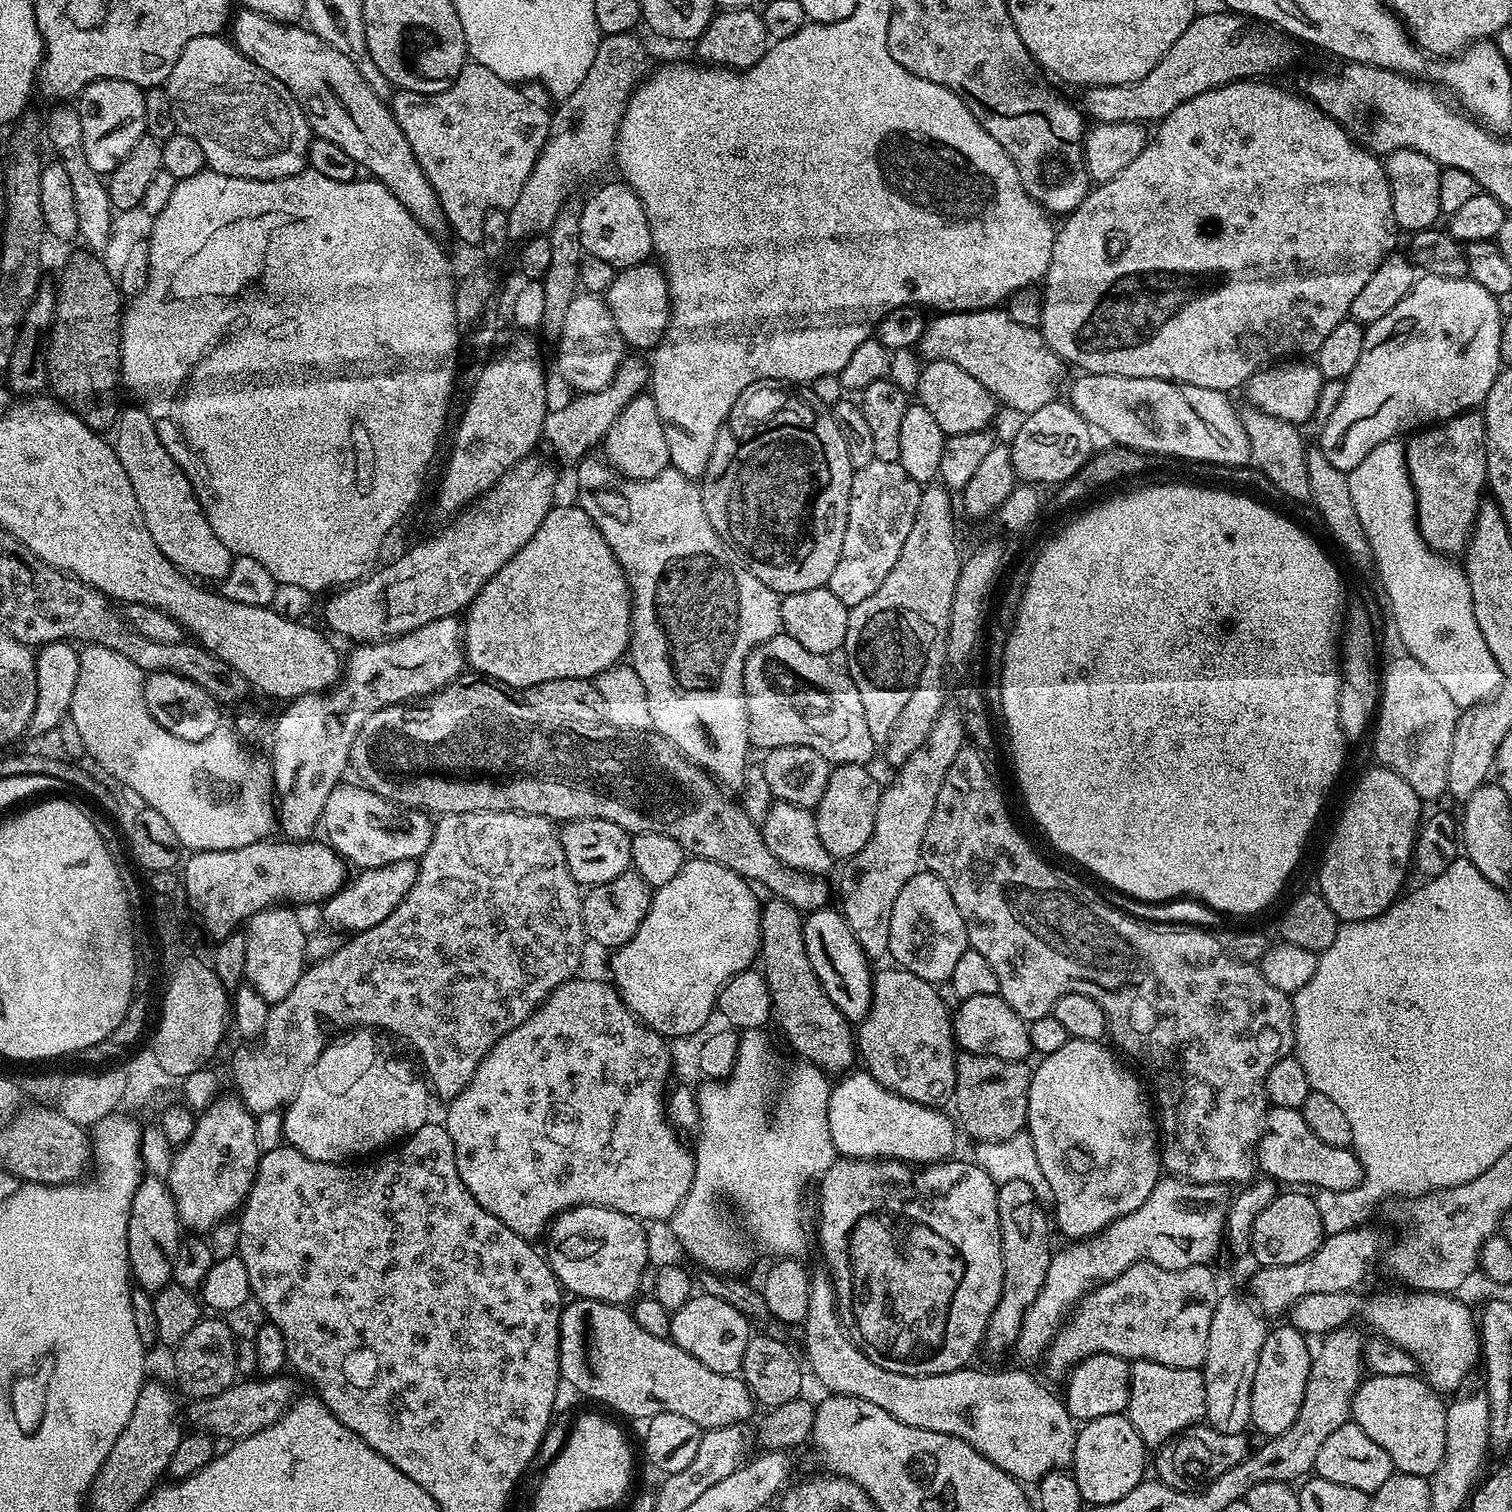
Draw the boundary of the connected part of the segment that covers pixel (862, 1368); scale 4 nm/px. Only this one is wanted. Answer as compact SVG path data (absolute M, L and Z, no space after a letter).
M813 1271L808 1277L810 1298L802 1331L808 1364L812 1367L817 1382L828 1388L824 1390L837 1396L874 1402L874 1406L882 1406L886 1414L898 1418L898 1422L906 1422L906 1426L962 1438L970 1446L974 1446L974 1450L978 1450L986 1459L994 1462L994 1466L1010 1473L1015 1480L1025 1485L1035 1485L1045 1472L1064 1470L1071 1465L1078 1424L1072 1419L1068 1407L1057 1393L1055 1396L1046 1385L1039 1384L1030 1373L1023 1372L1020 1368L1004 1368L1001 1372L979 1372L976 1366L965 1366L953 1372L933 1376L894 1374L894 1370L882 1370L882 1366L870 1362L870 1358L862 1354L860 1347L854 1344L844 1331L844 1323L836 1310L836 1291L832 1285L832 1277L827 1271L819 1271Z

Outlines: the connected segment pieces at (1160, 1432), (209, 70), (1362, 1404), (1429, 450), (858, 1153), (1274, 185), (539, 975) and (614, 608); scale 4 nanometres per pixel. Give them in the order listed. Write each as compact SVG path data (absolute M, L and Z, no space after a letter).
M1133 1360L1130 1364L1130 1398L1126 1415L1138 1430L1145 1449L1158 1450L1174 1436L1205 1419L1206 1386L1200 1368L1171 1368L1151 1364L1149 1360Z
M223 35L199 36L194 42L186 42L182 54L178 54L178 62L174 62L174 70L170 70L166 91L177 129L202 146L205 165L211 171L253 182L275 182L305 171L308 141L314 133L300 103L278 78L266 74L266 70L238 51L231 39Z
M1369 1375L1361 1379L1352 1399L1351 1419L1362 1426L1366 1435L1374 1438L1374 1442L1378 1442L1386 1454L1390 1454L1390 1462L1396 1472L1431 1478L1438 1466L1442 1466L1442 1454L1446 1450L1446 1404L1441 1393L1435 1392L1427 1380L1419 1375L1398 1378Z
M1473 410L1462 412L1459 416L1455 416L1439 424L1433 424L1423 430L1417 431L1415 434L1409 435L1404 444L1404 457L1406 458L1406 466L1410 474L1412 489L1416 495L1416 525L1420 527L1422 538L1428 543L1432 551L1439 552L1449 558L1463 553L1464 549L1468 547L1468 539L1472 536L1472 528L1476 524L1476 515L1482 503L1482 497L1480 495L1483 492L1485 495L1486 481L1488 478L1488 467L1486 466L1486 422L1484 421L1483 411Z
M856 1071L841 1075L837 1079L840 1081L832 1084L832 1093L828 1099L830 1138L841 1157L850 1160L902 1160L906 1164L923 1166L947 1161L955 1153L952 1151L956 1148L958 1128L951 1115L948 1117L939 1107L927 1108L918 1102L910 1102L886 1090L886 1086L878 1083L868 1071Z
M1260 78L1236 80L1232 84L1222 84L1214 90L1206 90L1206 94L1198 94L1198 98L1190 98L1190 102L1182 102L1182 106L1174 106L1174 110L1170 110L1170 114L1166 114L1164 119L1159 121L1157 128L1160 129L1154 132L1154 142L1147 144L1142 154L1138 154L1138 158L1134 158L1134 162L1126 166L1126 170L1118 170L1118 174L1114 174L1110 182L1096 184L1085 196L1084 201L1063 217L1064 225L1062 223L1059 225L1048 273L1042 281L1044 305L1039 330L1046 338L1050 350L1054 350L1065 365L1072 367L1073 364L1074 367L1080 368L1076 370L1084 374L1118 374L1126 378L1175 380L1178 384L1202 386L1206 390L1232 394L1235 388L1243 389L1251 376L1262 366L1271 365L1277 358L1311 357L1322 346L1322 342L1326 342L1326 337L1333 332L1334 326L1338 326L1338 322L1349 319L1354 298L1366 287L1366 282L1370 282L1370 274L1374 274L1374 270L1378 270L1380 263L1386 257L1393 255L1395 249L1392 247L1396 244L1398 229L1394 218L1394 206L1390 202L1390 182L1386 178L1386 170L1381 157L1368 152L1361 144L1357 144L1342 125L1334 122L1334 118L1330 118L1321 108L1317 108L1311 100L1303 95L1295 96L1284 88L1275 88L1268 83L1272 82L1265 82Z
M463 812L441 815L432 829L430 846L425 850L424 855L419 857L414 886L410 886L406 898L398 902L390 918L378 922L378 926L367 928L365 932L355 933L347 939L350 941L342 945L337 952L330 953L317 964L309 963L304 973L298 978L298 986L294 986L294 990L286 994L286 998L282 998L269 1007L266 1030L262 1030L260 1039L249 1047L252 1049L247 1052L246 1049L240 1048L233 1054L232 1080L236 1083L235 1095L239 1096L249 1112L260 1118L263 1118L267 1112L274 1111L275 1108L283 1109L298 1090L306 1070L310 1070L310 1066L314 1066L314 1062L322 1054L326 1043L325 1020L336 1028L348 1028L344 1030L385 1028L386 1031L409 1040L413 1050L420 1055L425 1070L428 1071L426 1080L431 1091L435 1095L437 1092L444 1102L452 1101L458 1094L462 1094L462 1090L466 1090L470 1078L474 1078L474 1070L478 1070L482 1058L490 1054L498 1038L510 1034L514 1026L522 1026L522 1022L526 1022L526 1018L536 1013L536 1009L559 984L565 984L579 973L576 971L580 968L580 959L584 956L584 944L586 945L582 918L583 905L582 888L570 874L570 866L566 866L566 854L562 850L557 825L547 816L531 816L525 812Z
M557 503L553 506L546 514L546 518L542 518L542 526L538 526L538 530L534 530L534 538L530 538L530 542L526 542L526 546L522 546L522 550L518 550L518 554L514 554L514 558L510 558L510 562L506 562L506 566L502 566L502 570L498 570L498 574L494 574L494 578L490 578L490 582L486 582L486 586L482 586L482 590L472 599L472 603L468 605L462 616L464 654L470 668L476 671L473 673L494 680L509 690L515 690L515 688L523 690L530 686L538 686L542 682L554 682L554 678L592 680L598 674L602 674L606 669L614 667L615 664L621 663L625 659L628 639L631 636L632 593L628 590L626 574L622 570L618 558L614 558L614 550L610 550L610 546L606 546L606 538L602 538L598 526L594 526L590 514L586 514L586 510L582 510L575 503Z

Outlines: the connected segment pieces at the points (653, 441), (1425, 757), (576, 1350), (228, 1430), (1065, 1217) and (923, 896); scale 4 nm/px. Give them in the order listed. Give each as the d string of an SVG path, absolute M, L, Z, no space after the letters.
M650 394L635 396L622 410L622 414L618 414L614 426L610 426L610 430L604 435L603 448L607 463L611 464L619 475L627 476L630 480L654 478L670 467L666 434L662 430L656 403Z
M1400 654L1397 660L1392 660L1385 666L1384 672L1382 668L1382 683L1379 685L1379 703L1378 713L1380 717L1374 720L1374 728L1376 724L1376 756L1383 767L1394 770L1402 778L1406 778L1406 782L1410 782L1410 790L1414 790L1414 794L1420 796L1421 801L1436 800L1441 795L1447 793L1446 786L1446 766L1450 762L1450 742L1454 742L1454 726L1458 715L1458 706L1450 699L1450 694L1446 694L1446 690L1442 690L1442 685L1430 674L1430 670L1426 670L1426 666L1422 666L1422 662L1418 662L1414 657L1407 654Z
M576 1298L560 1309L560 1375L563 1383L577 1388L584 1396L621 1412L624 1416L637 1416L640 1422L658 1414L682 1414L701 1428L721 1428L731 1424L744 1424L752 1416L752 1391L739 1375L718 1374L710 1366L702 1366L698 1358L686 1354L671 1339L646 1334L632 1317L627 1307L607 1304L601 1300Z
M281 1374L267 1378L248 1378L222 1390L222 1394L207 1396L204 1400L193 1399L192 1405L189 1408L187 1405L186 1408L187 1423L189 1420L193 1429L209 1433L221 1441L224 1439L227 1442L239 1442L250 1438L281 1420L285 1412L296 1403L297 1381L289 1376Z
M1070 1038L1066 1046L1043 1057L1039 1061L1041 1064L1032 1068L1026 1131L1034 1142L1038 1166L1042 1166L1042 1174L1046 1174L1046 1182L1052 1187L1052 1200L1056 1204L1055 1227L1057 1224L1061 1234L1068 1236L1064 1238L1072 1242L1097 1236L1113 1220L1138 1210L1162 1178L1158 1120L1149 1093L1141 1077L1123 1068L1111 1051L1107 1043L1098 1040Z
M919 870L898 892L890 913L890 956L905 972L923 980L947 981L958 958L968 947L968 935L962 914L950 898L950 890L932 872Z

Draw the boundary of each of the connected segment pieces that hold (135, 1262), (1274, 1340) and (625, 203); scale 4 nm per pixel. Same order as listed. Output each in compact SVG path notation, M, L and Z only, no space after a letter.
M152 1174L145 1175L140 1186L134 1194L134 1202L130 1206L130 1222L128 1223L128 1266L130 1276L139 1287L149 1294L160 1292L173 1283L174 1258L178 1254L178 1246L182 1239L182 1225L176 1203L172 1201L172 1194L167 1183Z
M1288 1322L1281 1328L1273 1327L1262 1342L1262 1354L1258 1354L1258 1370L1254 1370L1254 1386L1250 1390L1250 1424L1261 1432L1261 1437L1271 1438L1290 1430L1290 1422L1298 1418L1314 1355L1308 1343L1309 1337Z
M623 182L604 184L580 210L580 246L587 255L610 262L613 268L631 268L653 255L652 235L638 194Z

